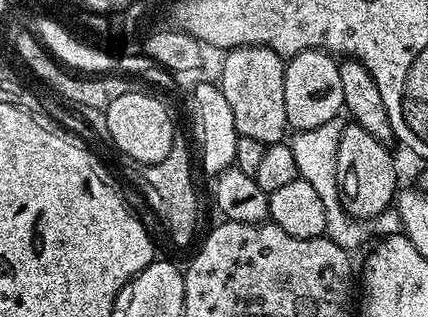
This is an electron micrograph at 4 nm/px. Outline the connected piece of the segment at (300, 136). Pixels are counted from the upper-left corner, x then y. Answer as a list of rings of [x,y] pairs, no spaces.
[[[344,115],[331,118],[331,122],[323,122],[315,130],[303,130],[293,132],[291,136],[291,147],[295,154],[295,166],[297,175],[319,193],[323,201],[323,210],[327,210],[327,226],[325,235],[334,240],[341,248],[354,250],[365,240],[366,225],[362,221],[348,216],[345,209],[341,207],[341,194],[337,190],[337,171],[335,170],[335,158],[339,150],[339,134],[343,134],[347,123]]]

